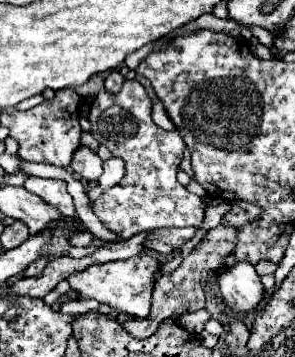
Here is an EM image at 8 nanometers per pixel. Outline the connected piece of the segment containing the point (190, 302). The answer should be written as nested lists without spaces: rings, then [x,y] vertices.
[[[219,223],[215,229],[209,231],[209,235],[205,237],[205,241],[201,241],[187,259],[183,259],[183,263],[173,271],[173,273],[167,273],[167,275],[159,275],[155,287],[153,287],[153,297],[151,297],[151,315],[145,317],[145,319],[135,319],[135,321],[127,321],[123,323],[123,327],[133,333],[137,339],[145,339],[149,335],[153,335],[159,327],[159,323],[167,317],[173,317],[175,313],[191,313],[191,311],[197,311],[197,309],[203,309],[205,307],[205,291],[203,291],[203,275],[209,275],[209,273],[215,273],[219,271],[223,265],[225,265],[225,259],[233,253],[235,245],[237,245],[237,235],[239,235],[239,229],[237,227],[231,227],[231,225],[225,225],[225,223]]]

